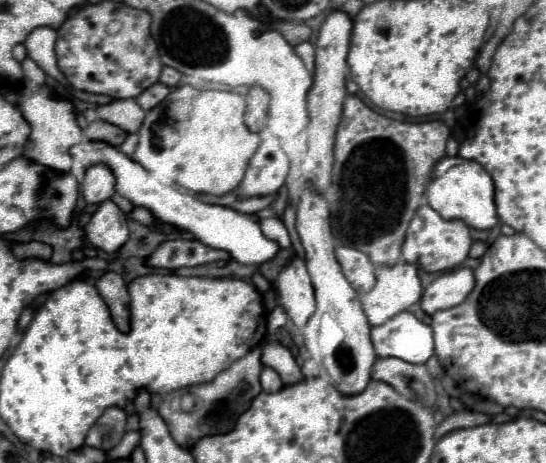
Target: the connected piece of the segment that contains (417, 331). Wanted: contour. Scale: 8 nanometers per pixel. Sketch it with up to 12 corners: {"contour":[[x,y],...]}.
{"contour":[[401,312],[371,328],[377,356],[423,364],[431,326]]}

